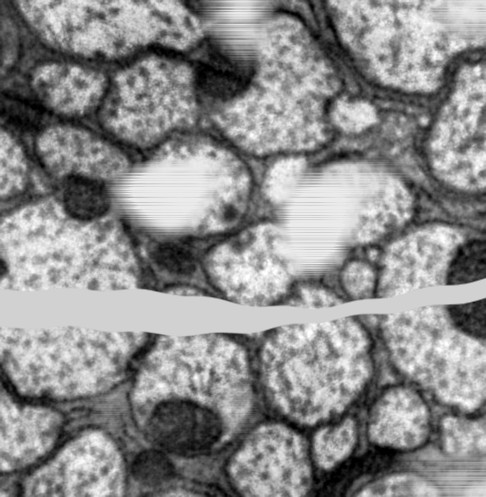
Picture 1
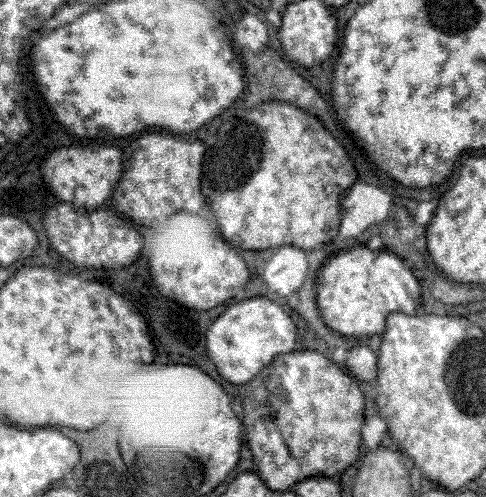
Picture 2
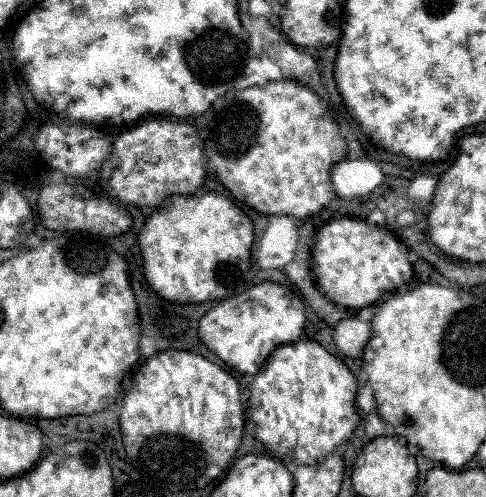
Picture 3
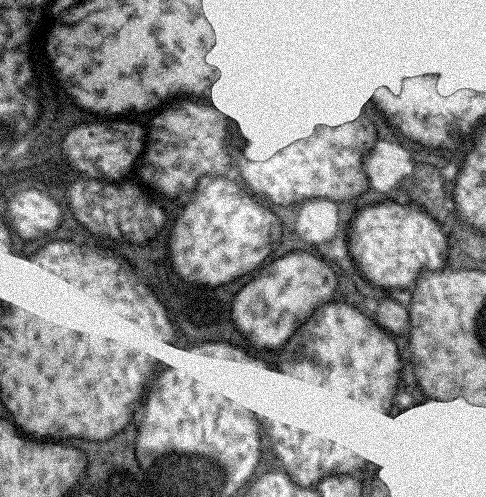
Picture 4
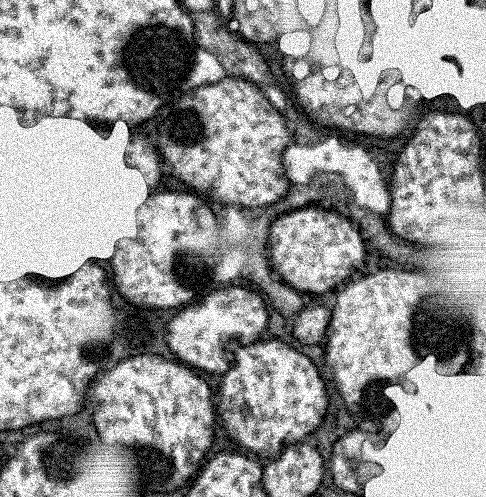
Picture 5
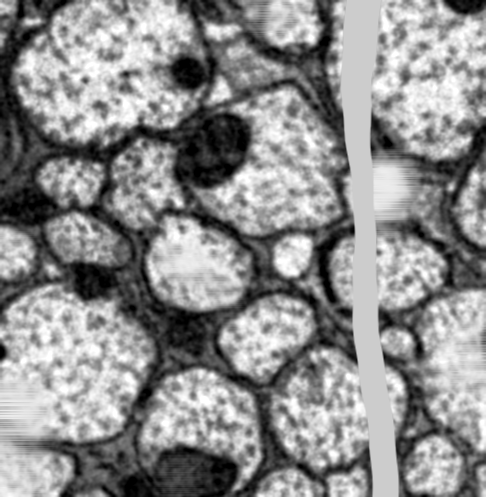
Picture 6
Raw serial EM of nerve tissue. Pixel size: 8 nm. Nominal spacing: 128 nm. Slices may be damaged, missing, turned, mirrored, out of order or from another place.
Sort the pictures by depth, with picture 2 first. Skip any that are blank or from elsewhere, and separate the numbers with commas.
2, 4, 6, 1, 3, 5

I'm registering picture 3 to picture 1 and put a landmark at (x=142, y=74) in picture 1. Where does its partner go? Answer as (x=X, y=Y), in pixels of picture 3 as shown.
(x=150, y=139)

